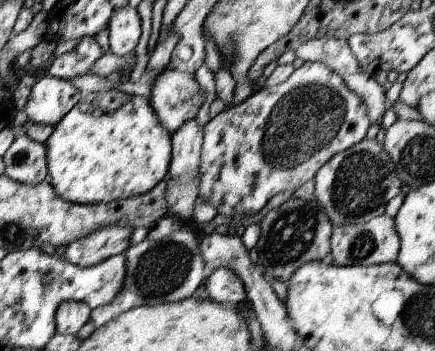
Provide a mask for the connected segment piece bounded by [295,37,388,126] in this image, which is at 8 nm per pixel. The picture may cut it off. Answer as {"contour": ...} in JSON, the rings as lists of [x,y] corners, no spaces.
{"contour":[[[319,38],[312,39],[310,42],[303,44],[302,47],[298,47],[295,50],[296,56],[302,58],[304,62],[321,62],[328,65],[331,69],[335,70],[341,77],[343,77],[344,84],[348,85],[348,88],[352,92],[356,92],[360,96],[360,100],[364,101],[364,106],[367,108],[368,116],[371,117],[372,125],[379,122],[384,118],[384,113],[388,110],[388,104],[386,104],[386,93],[382,87],[378,84],[373,75],[364,72],[359,65],[358,59],[348,46],[347,40],[339,38]]]}

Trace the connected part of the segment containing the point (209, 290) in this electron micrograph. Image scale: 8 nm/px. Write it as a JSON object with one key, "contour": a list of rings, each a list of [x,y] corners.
{"contour":[[[218,268],[208,274],[206,280],[206,294],[212,301],[220,304],[247,305],[247,289],[244,288],[243,281],[235,272],[228,268]]]}

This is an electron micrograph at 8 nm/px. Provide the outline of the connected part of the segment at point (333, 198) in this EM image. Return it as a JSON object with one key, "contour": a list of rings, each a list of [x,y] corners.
{"contour":[[[366,138],[344,152],[332,156],[316,173],[313,199],[326,212],[332,228],[349,224],[364,224],[386,214],[386,206],[400,194],[403,182],[397,175],[396,165],[376,139]]]}

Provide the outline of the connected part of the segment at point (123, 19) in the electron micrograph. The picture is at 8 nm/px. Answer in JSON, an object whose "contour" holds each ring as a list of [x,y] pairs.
{"contour":[[[122,8],[109,23],[109,51],[118,56],[134,52],[142,34],[142,24],[137,8]]]}

